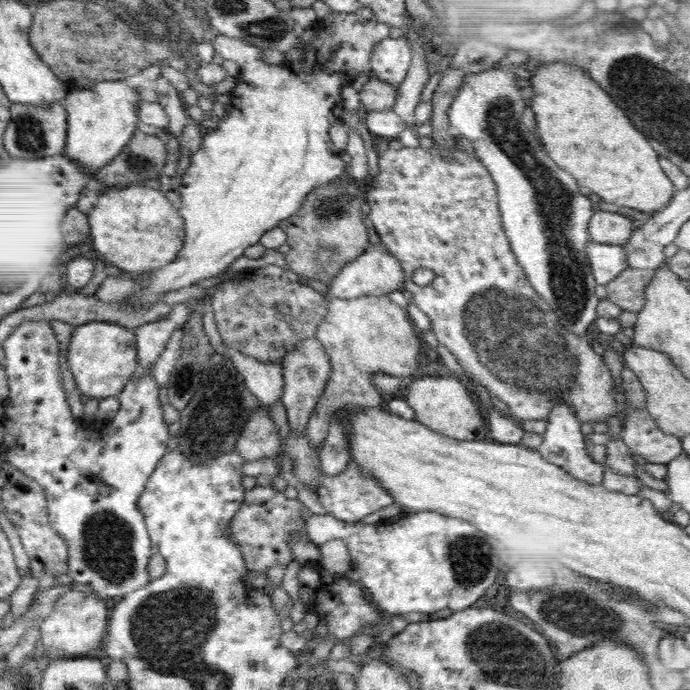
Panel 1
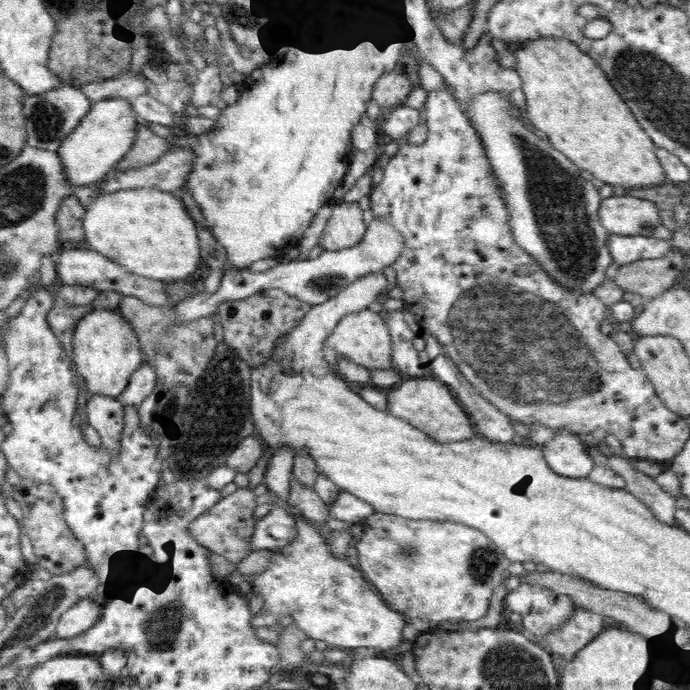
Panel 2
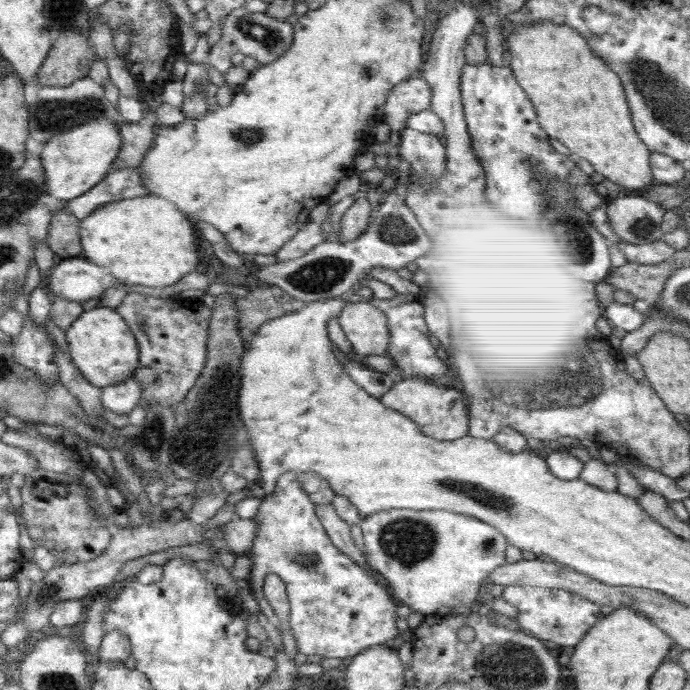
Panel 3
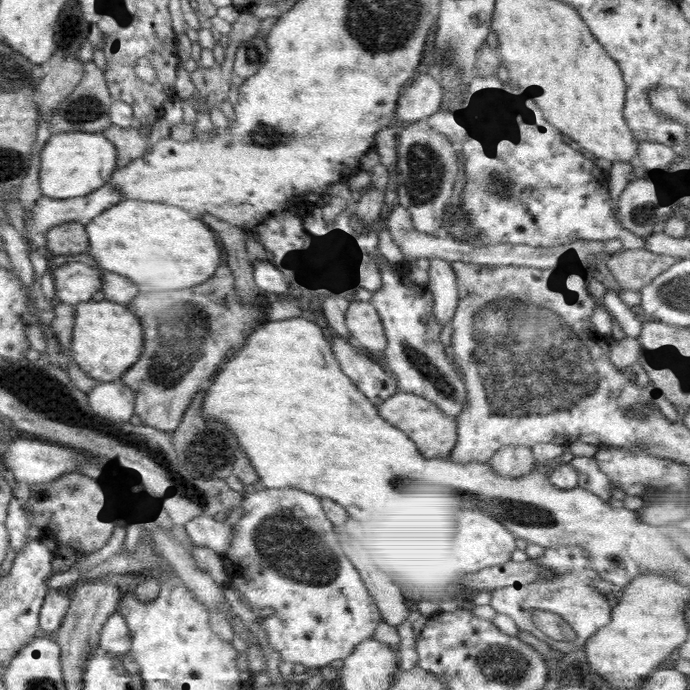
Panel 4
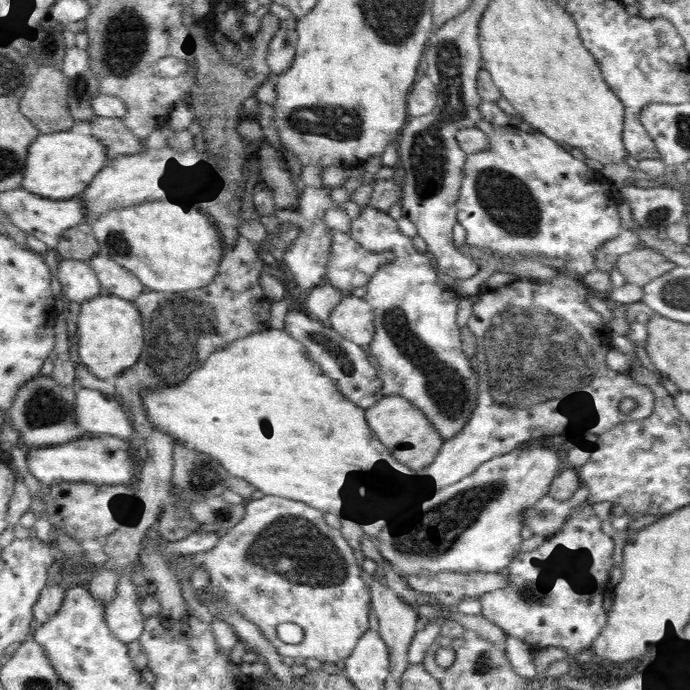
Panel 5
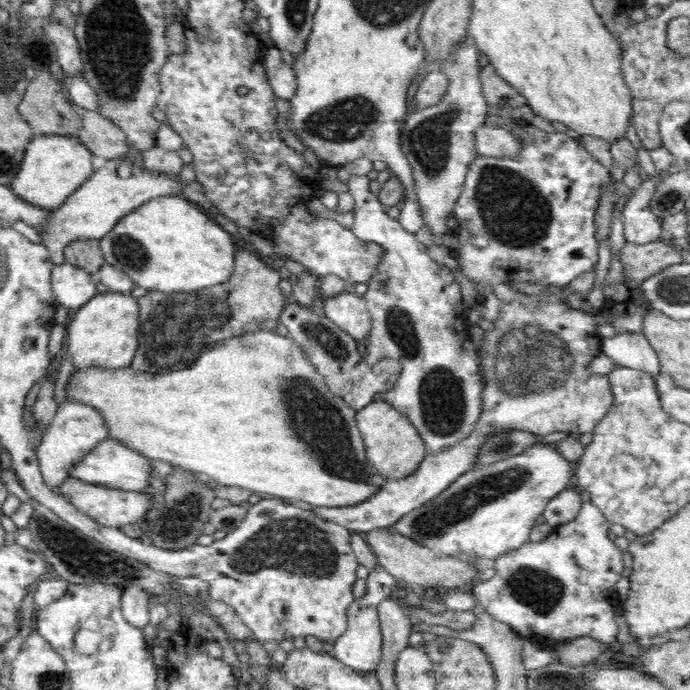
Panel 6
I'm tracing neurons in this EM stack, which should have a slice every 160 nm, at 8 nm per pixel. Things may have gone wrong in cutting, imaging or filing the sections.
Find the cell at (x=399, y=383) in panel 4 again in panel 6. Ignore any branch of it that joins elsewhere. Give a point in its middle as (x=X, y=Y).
(x=417, y=313)

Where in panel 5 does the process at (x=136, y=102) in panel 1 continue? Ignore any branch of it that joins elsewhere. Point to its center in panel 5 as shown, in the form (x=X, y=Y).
(x=62, y=164)

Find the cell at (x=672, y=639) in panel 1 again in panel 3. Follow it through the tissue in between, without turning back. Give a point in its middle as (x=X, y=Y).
(x=669, y=679)

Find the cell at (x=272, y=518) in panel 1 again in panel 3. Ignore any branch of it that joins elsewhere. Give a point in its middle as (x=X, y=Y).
(x=74, y=582)

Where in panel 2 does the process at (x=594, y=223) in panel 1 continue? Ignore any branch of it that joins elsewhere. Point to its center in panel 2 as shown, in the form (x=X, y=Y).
(x=623, y=214)

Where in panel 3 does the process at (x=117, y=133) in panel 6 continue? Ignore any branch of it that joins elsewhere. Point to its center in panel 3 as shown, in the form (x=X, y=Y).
(x=138, y=138)

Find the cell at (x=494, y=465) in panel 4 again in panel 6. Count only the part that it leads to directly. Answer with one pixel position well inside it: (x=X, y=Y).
(x=486, y=514)

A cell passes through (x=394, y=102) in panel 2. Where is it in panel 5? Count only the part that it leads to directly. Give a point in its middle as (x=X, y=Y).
(x=423, y=98)

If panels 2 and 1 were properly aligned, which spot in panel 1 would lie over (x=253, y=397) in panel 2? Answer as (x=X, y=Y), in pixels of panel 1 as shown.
(x=257, y=389)

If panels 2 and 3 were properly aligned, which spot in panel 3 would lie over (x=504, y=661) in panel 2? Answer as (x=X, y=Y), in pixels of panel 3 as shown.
(x=499, y=651)

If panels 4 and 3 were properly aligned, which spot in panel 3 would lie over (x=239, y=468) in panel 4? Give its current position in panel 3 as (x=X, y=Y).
(x=233, y=471)

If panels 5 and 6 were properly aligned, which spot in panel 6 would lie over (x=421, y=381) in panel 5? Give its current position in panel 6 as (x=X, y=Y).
(x=416, y=380)

